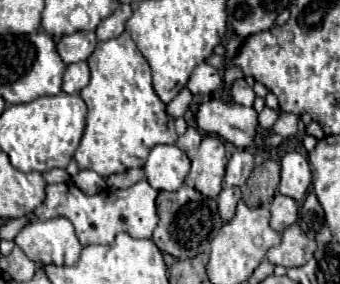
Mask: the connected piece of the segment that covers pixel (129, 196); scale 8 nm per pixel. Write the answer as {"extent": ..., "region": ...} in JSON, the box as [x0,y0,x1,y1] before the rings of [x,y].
{"extent":[32,180,158,246],"region":[[[146,180],[136,182],[126,190],[104,190],[94,196],[82,194],[72,182],[64,184],[48,184],[46,186],[46,200],[34,210],[32,220],[50,220],[56,216],[68,218],[74,228],[76,236],[82,246],[88,244],[110,244],[118,232],[128,232],[132,238],[152,238],[152,232],[158,224],[158,214],[154,200],[158,190],[154,190]]]}

